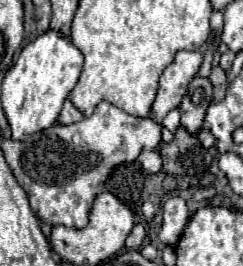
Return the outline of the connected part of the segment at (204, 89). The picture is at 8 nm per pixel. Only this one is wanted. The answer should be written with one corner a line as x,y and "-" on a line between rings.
194,77
188,85
188,91
182,99
180,113
182,113
182,127
196,135
204,123
204,115
208,105
212,103
212,83
204,77

